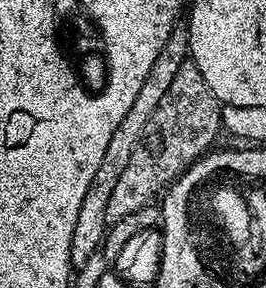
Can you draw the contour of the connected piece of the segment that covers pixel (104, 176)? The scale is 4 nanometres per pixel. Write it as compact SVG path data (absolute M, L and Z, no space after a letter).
M179 25L169 37L169 41L165 41L165 49L157 53L157 61L153 61L153 66L149 69L145 82L141 84L141 89L137 93L137 98L133 100L129 113L121 117L121 125L117 125L113 138L109 140L109 146L105 149L105 157L101 157L101 165L97 173L93 173L93 182L85 192L85 201L81 201L81 209L77 209L77 225L73 225L73 241L71 242L72 268L83 267L85 261L89 261L89 257L100 254L109 226L105 209L113 198L113 189L116 188L117 181L121 181L121 173L125 165L129 165L129 157L133 157L133 149L137 149L141 141L141 133L145 133L145 125L149 125L149 117L157 113L157 105L161 105L165 93L169 93L169 85L173 85L173 77L177 77L177 69L181 69L181 65L188 62L188 59L187 29L186 26Z

